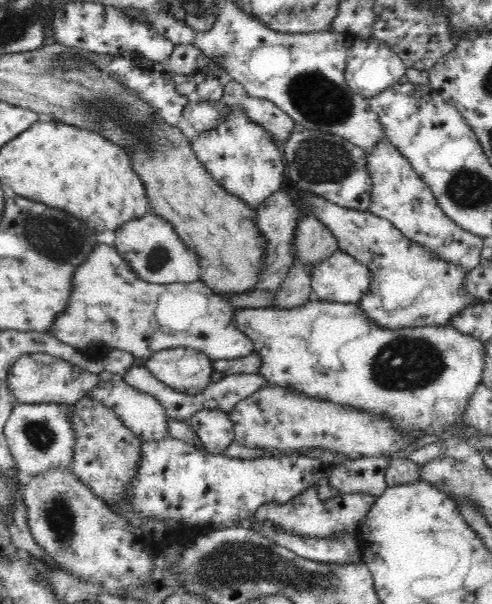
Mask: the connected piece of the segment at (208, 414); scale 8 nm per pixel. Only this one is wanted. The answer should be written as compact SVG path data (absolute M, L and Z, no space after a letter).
M200 410L189 418L188 423L198 435L200 448L210 454L222 454L235 440L234 425L229 413L221 410Z

